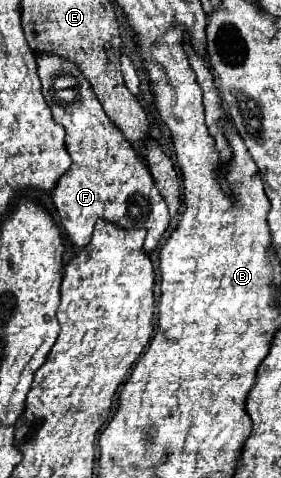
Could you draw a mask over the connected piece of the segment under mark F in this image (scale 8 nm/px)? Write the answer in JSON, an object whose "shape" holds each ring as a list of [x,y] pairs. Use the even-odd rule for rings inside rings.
{"shape":[[[55,54],[35,56],[39,78],[43,82],[43,96],[53,112],[55,122],[67,130],[65,144],[73,160],[71,168],[59,178],[53,190],[59,226],[77,248],[87,246],[93,234],[93,226],[99,218],[123,228],[145,226],[149,230],[145,252],[151,252],[167,230],[169,210],[165,198],[155,186],[145,158],[141,158],[141,154],[131,148],[125,134],[101,110],[89,82],[71,60]]]}

